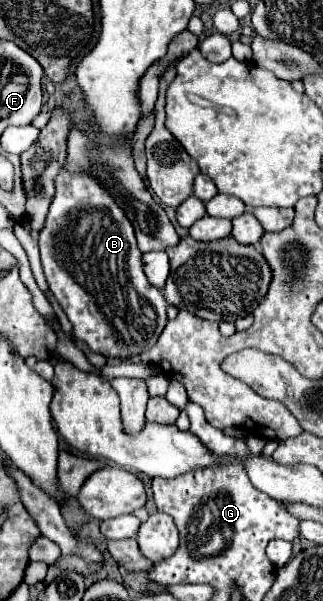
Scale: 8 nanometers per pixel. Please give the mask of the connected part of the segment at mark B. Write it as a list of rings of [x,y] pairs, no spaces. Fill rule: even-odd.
[[[61,167],[55,179],[55,197],[49,207],[47,221],[39,235],[41,265],[49,289],[63,307],[67,319],[73,325],[73,337],[83,341],[91,353],[101,353],[109,357],[137,357],[141,351],[153,347],[167,323],[165,307],[167,301],[157,287],[147,283],[147,277],[141,267],[141,251],[135,241],[131,221],[111,197],[111,193],[85,171],[69,171]]]

